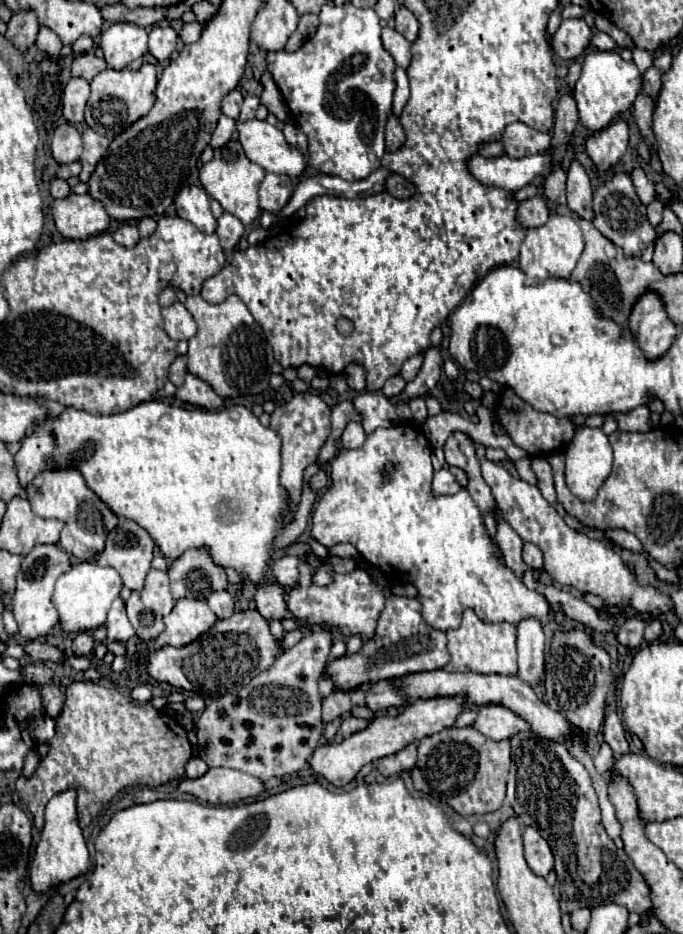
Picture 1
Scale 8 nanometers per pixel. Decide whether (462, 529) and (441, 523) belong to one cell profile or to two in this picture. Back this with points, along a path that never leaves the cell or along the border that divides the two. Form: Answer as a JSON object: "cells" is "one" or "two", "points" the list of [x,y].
{"cells":"one","points":[[452,529]]}

